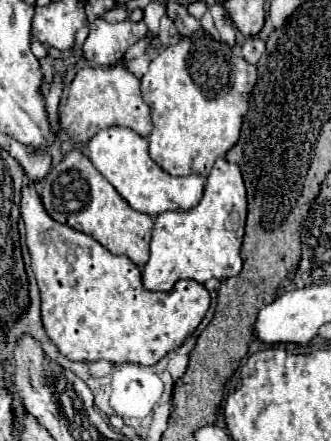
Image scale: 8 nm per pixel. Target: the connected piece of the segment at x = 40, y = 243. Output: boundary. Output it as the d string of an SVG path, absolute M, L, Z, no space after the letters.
M23 187L23 199L21 199L21 217L25 221L25 229L27 229L27 247L29 247L29 253L31 253L31 269L35 273L35 279L37 279L37 285L39 285L39 291L41 291L41 319L43 319L43 327L45 327L45 333L47 337L53 341L53 345L59 349L59 353L63 357L67 357L69 361L99 361L99 359L105 359L105 361L111 361L113 365L119 365L119 363L139 363L139 365L155 365L161 357L165 357L169 351L177 349L183 345L183 341L197 329L197 325L203 321L207 309L209 309L209 293L203 285L199 285L197 281L179 281L171 291L167 293L147 293L141 285L141 269L131 263L129 257L125 255L113 255L111 251L107 251L101 243L97 243L91 235L85 235L81 231L75 231L67 225L61 225L57 221L53 221L47 211L43 209L43 203L37 195L37 191L33 187Z

